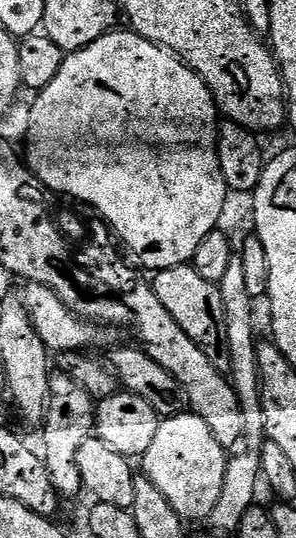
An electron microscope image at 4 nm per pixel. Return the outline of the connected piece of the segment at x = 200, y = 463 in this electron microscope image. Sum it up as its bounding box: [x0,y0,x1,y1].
[142,411,229,522]

